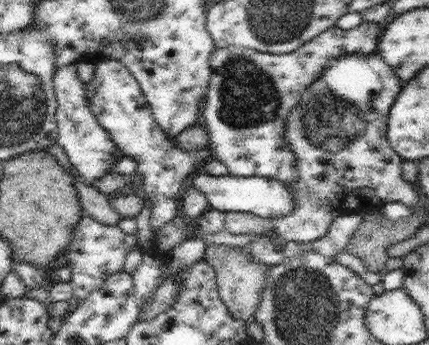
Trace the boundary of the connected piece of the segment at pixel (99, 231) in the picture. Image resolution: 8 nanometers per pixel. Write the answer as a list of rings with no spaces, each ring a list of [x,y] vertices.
[[[88,214],[82,216],[66,250],[70,262],[68,267],[72,274],[73,296],[80,301],[88,298],[92,291],[103,286],[110,273],[123,270],[126,255],[136,247],[142,248],[136,234],[124,233],[118,225],[101,224]]]

